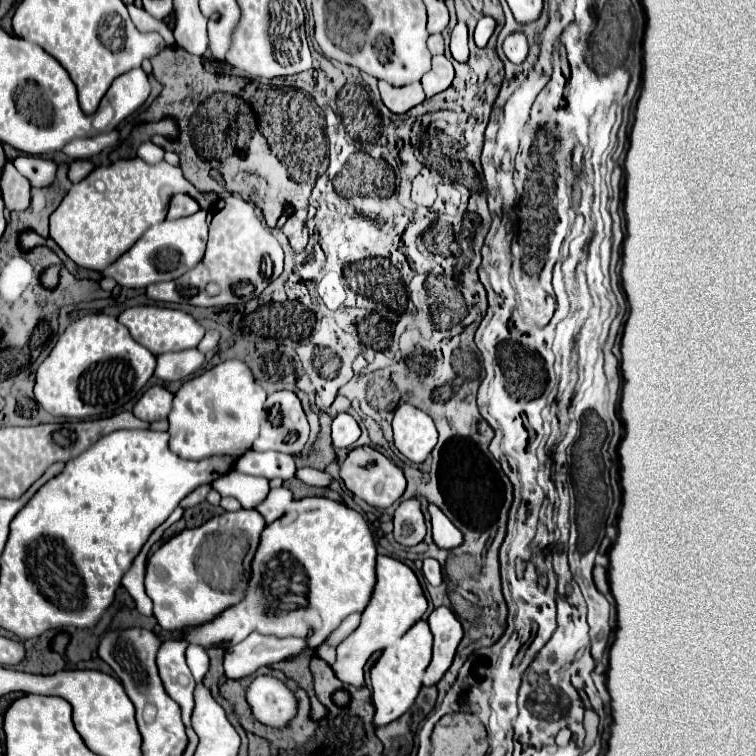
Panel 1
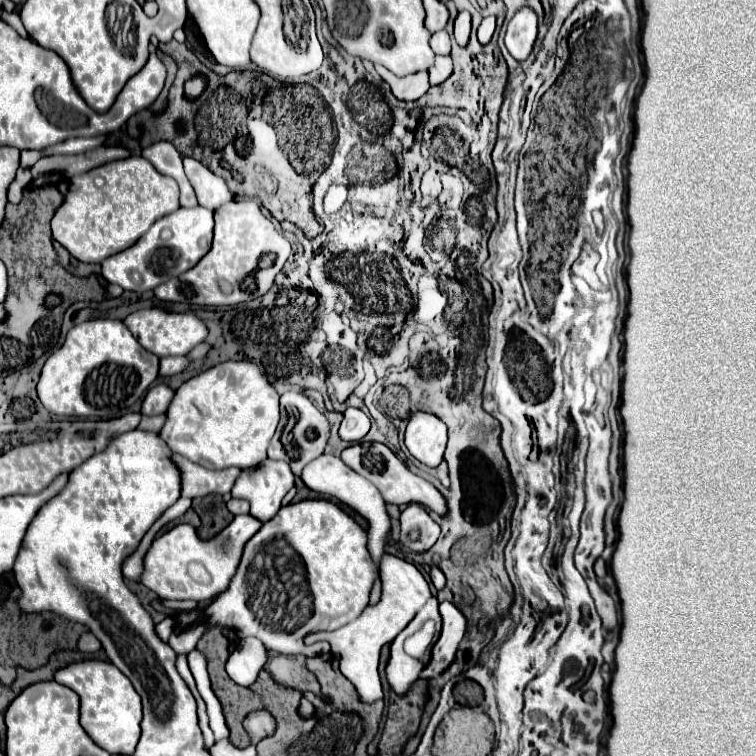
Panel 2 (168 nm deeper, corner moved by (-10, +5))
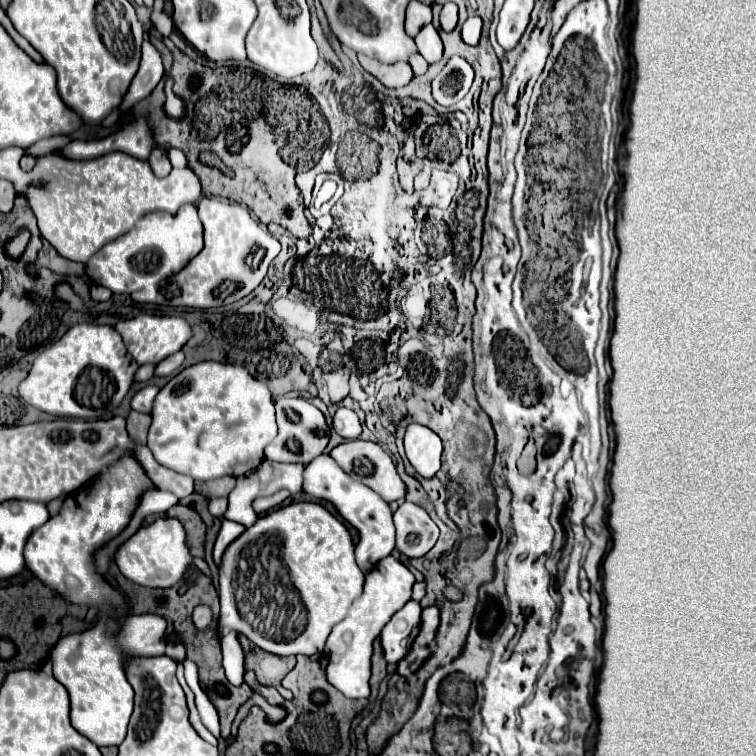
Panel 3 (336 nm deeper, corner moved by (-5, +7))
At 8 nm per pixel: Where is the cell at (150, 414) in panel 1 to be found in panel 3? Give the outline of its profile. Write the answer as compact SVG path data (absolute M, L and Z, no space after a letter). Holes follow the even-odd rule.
M148 385L148 387L140 389L132 397L132 409L140 411L140 413L152 413L152 405L154 405L154 399L156 399L158 391L160 391L160 387L156 387L156 385Z

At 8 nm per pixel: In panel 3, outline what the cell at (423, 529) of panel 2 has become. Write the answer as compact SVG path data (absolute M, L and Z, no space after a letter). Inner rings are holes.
M404 501L396 509L394 525L396 525L396 549L404 557L424 557L438 539L436 523L422 507L410 501Z

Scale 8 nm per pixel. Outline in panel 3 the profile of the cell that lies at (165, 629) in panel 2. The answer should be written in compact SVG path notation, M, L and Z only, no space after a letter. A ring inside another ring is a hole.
M132 615L132 617L126 617L124 621L126 623L122 623L118 627L118 631L109 636L106 622L104 619L98 619L90 626L90 629L86 629L82 633L60 637L56 647L50 653L50 657L54 661L54 677L68 689L70 699L72 699L70 719L72 719L74 729L78 733L82 733L84 737L88 737L98 747L120 745L126 737L128 721L130 721L130 715L132 715L132 709L134 709L134 691L132 691L130 683L126 681L123 660L134 656L156 657L165 654L167 622L164 617L160 617L160 615Z

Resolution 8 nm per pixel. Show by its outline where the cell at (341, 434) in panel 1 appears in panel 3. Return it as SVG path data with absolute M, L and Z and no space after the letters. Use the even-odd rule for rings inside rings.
M338 407L338 411L334 413L334 431L344 439L358 439L362 433L358 415L352 409Z

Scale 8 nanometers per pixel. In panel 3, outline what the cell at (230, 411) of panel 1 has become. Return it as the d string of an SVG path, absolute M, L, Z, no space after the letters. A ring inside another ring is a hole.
M202 361L160 389L148 433L148 447L156 461L198 481L224 475L240 477L264 459L264 447L276 437L272 393L242 365Z

